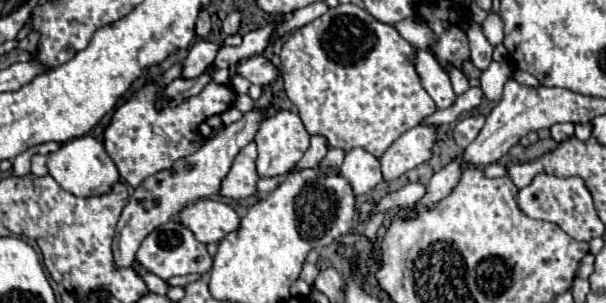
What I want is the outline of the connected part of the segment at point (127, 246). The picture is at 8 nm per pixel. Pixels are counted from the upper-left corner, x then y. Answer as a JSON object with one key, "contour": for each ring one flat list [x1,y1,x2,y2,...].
{"contour":[[265,86,263,96,257,100,257,110,243,114,243,118,239,122,227,126,223,132,205,140,205,144,199,152,195,152,183,160,177,160,169,170,161,170,161,172,149,176,143,184,139,184,135,188,135,192,129,198,129,204,121,212,121,218,119,218,117,230,115,230,115,238,113,238,113,262,117,268,131,268,133,260,135,260,135,252,137,252,139,244,145,240,145,236,149,236,157,226,169,222,175,216,175,212,179,212,179,208,185,208,187,204,191,204,195,200,219,194,221,180,231,170,231,164,233,164,233,158,237,156,237,152,253,140,255,128,259,128,259,120,263,120,261,110,269,106,271,98,273,98,271,90,269,90,269,86]]}

